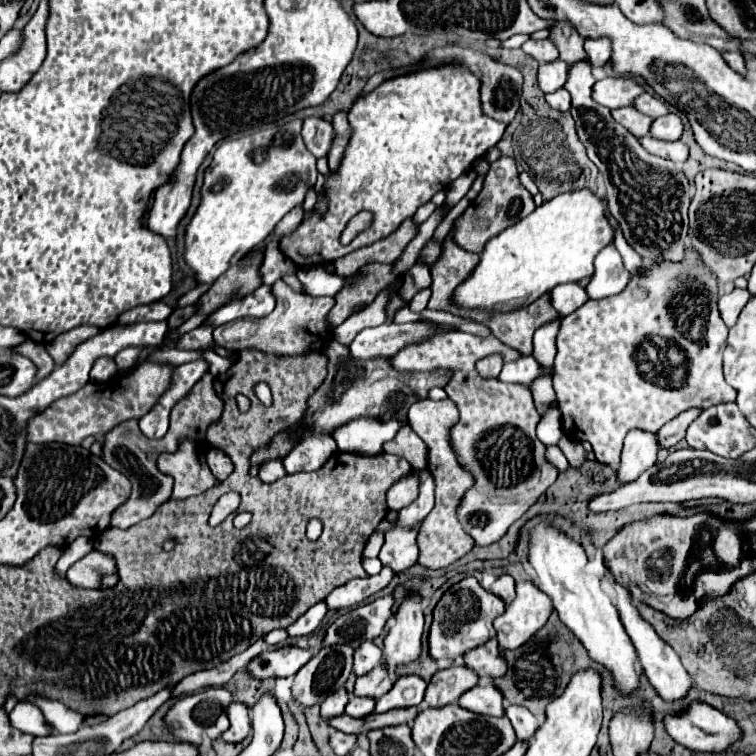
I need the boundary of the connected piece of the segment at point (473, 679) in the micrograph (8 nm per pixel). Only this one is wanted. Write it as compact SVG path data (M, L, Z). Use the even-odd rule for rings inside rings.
M464 664L438 670L432 676L432 680L430 680L428 688L426 688L424 704L426 706L446 706L446 704L452 704L466 690L476 686L478 682L480 682L478 674L474 674L474 670L470 670Z

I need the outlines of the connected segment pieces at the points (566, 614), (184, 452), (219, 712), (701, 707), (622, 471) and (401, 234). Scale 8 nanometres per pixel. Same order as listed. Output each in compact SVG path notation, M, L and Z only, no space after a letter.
M542 522L530 532L528 560L538 574L536 584L540 586L540 590L550 594L560 620L580 638L582 644L586 644L590 658L600 662L614 674L614 682L620 692L628 694L638 688L638 674L642 672L642 668L636 658L636 650L618 618L616 606L612 604L608 594L604 594L600 578L588 570L588 556L584 548L558 528Z
M182 442L178 452L161 453L156 464L162 473L174 477L173 499L176 500L202 494L216 482L214 474L206 466L204 452L194 442Z
M206 688L198 694L190 694L190 696L182 696L174 702L174 706L166 712L164 716L164 724L166 728L174 734L176 740L186 740L186 742L194 742L194 744L202 744L204 740L214 740L218 738L226 726L228 726L228 718L226 718L226 706L232 702L232 694L224 688Z
M700 700L690 702L690 706L684 712L678 714L666 714L664 716L664 726L668 734L682 746L698 752L722 752L726 750L734 740L738 740L740 730L734 722L734 718L726 716L724 712L712 708L710 704L704 704Z
M634 428L628 432L624 440L624 450L622 450L622 462L618 468L618 480L620 482L632 482L638 478L644 470L656 464L658 458L658 434Z
M410 218L410 222L404 222L394 234L390 234L390 238L382 240L382 242L376 242L368 248L360 248L356 252L350 252L342 262L342 258L338 258L334 262L334 268L338 274L344 274L344 276L350 276L354 274L356 268L360 268L362 264L366 262L382 262L382 264L392 264L400 252L406 248L406 244L418 234L418 228L414 228L414 222Z

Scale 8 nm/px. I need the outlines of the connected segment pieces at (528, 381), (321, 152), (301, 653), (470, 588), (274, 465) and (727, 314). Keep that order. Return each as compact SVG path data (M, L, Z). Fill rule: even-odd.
M524 356L516 362L508 362L502 368L502 380L510 382L510 384L522 384L526 388L532 386L532 382L536 378L540 378L542 374L546 376L554 376L554 368L546 368L542 366L534 356Z
M306 118L304 126L302 126L302 138L304 138L306 148L316 158L322 158L328 154L332 138L334 138L332 124L322 118Z
M282 646L276 650L266 650L254 662L250 662L248 670L256 678L286 678L294 676L308 660L312 658L310 648L300 648L300 646Z
M466 576L452 588L444 592L440 602L436 604L432 612L432 626L428 634L428 654L434 660L450 658L456 660L464 656L466 652L474 650L476 646L482 646L482 642L488 642L496 638L494 620L504 614L506 604L502 598L492 594L490 590L482 588L482 584L474 576Z
M274 460L274 462L268 462L266 466L260 468L258 478L260 478L262 482L274 482L274 480L282 478L284 474L286 474L286 470L284 470L284 466L282 466L282 460Z
M734 288L730 294L722 296L718 300L718 308L720 308L720 314L722 314L722 320L726 322L726 326L734 326L736 324L736 318L740 314L740 310L744 308L744 304L750 300L750 292L748 290L740 290L740 288Z

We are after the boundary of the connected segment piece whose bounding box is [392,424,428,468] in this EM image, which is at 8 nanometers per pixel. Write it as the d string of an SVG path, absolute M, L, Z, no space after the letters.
M404 424L402 430L398 430L398 438L392 444L398 444L400 456L406 458L412 464L412 468L424 468L426 466L426 462L428 462L426 444L408 424Z

